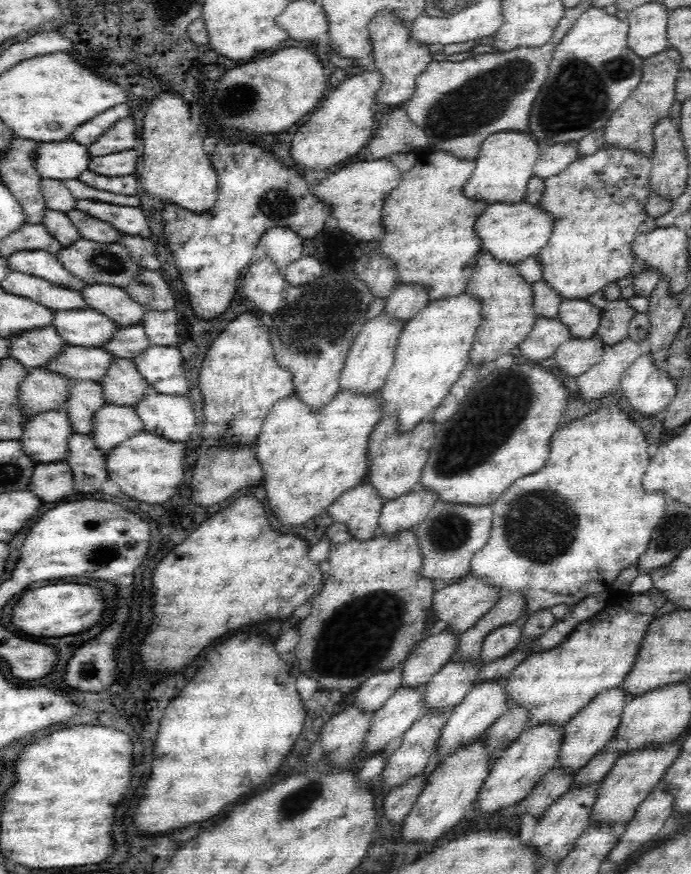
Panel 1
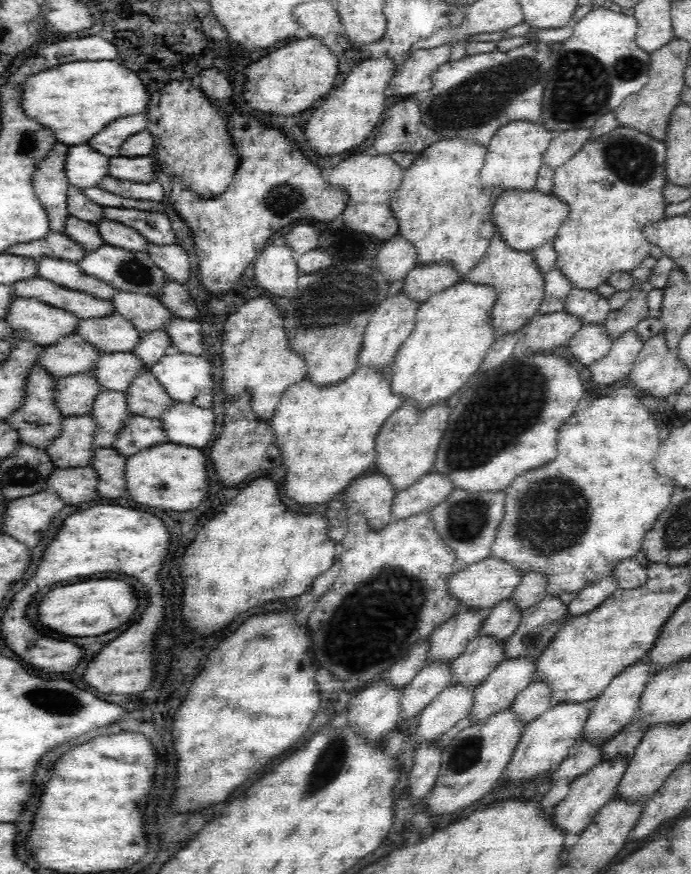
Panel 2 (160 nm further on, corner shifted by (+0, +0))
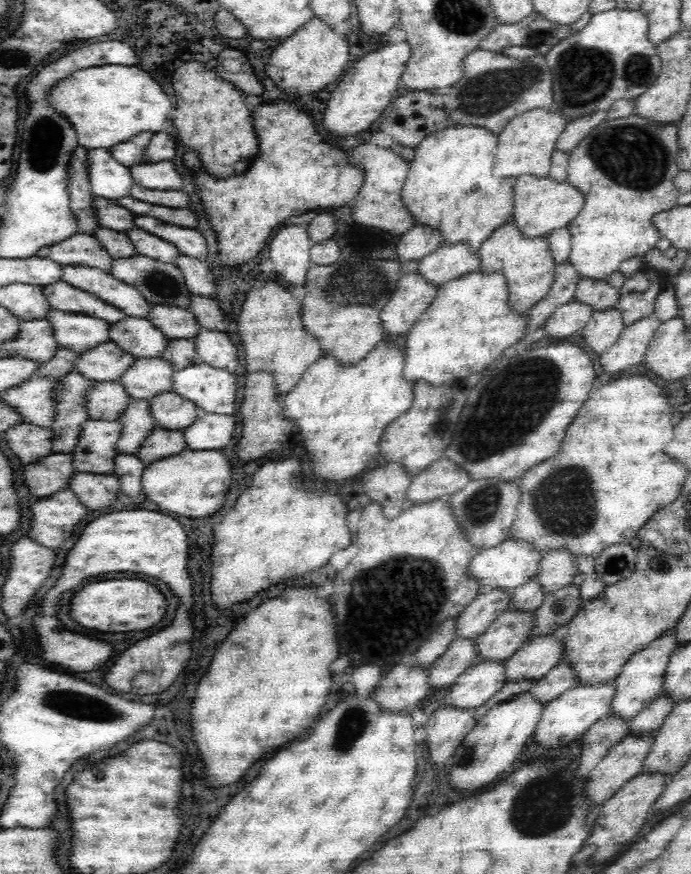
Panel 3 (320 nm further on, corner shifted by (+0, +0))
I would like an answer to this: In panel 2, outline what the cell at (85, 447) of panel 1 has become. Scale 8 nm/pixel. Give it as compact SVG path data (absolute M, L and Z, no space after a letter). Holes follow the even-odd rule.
M94 447L91 466L98 473L97 494L103 498L122 498L127 496L125 487L126 457L114 447Z

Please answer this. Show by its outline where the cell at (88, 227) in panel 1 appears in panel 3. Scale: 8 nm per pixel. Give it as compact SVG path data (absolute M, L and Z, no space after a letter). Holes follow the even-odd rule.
M134 228L125 233L129 241L136 247L138 254L160 262L177 266L177 260L184 255L172 243Z

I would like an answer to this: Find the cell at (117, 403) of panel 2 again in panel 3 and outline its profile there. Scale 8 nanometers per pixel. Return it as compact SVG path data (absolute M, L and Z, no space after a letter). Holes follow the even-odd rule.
M134 399L119 420L123 433L117 442L117 450L124 454L135 455L153 428L159 426L151 416L150 404L146 399Z

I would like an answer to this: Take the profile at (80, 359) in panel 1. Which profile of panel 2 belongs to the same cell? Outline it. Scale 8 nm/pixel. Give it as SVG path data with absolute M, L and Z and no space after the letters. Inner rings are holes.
M133 352L103 353L90 376L104 389L125 392L142 372L151 372Z

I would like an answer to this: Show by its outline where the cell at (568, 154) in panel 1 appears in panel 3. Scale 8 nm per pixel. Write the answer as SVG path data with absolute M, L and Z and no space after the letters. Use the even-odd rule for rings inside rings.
M608 109L606 111L595 111L590 115L570 121L560 135L560 138L558 138L557 150L571 153L585 136L592 132L595 126L607 120L608 112L610 112Z

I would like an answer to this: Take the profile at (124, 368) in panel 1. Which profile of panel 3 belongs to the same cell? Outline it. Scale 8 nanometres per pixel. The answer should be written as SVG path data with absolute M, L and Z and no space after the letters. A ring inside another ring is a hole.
M162 392L148 401L151 416L165 429L183 432L203 413L191 400L183 398L176 392Z

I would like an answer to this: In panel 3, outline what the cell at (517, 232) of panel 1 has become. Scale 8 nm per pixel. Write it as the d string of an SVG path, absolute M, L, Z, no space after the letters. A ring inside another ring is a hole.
M522 175L514 187L514 214L511 219L518 225L519 232L527 238L549 235L552 231L566 227L582 212L585 196L575 190L567 180L556 182L549 176Z

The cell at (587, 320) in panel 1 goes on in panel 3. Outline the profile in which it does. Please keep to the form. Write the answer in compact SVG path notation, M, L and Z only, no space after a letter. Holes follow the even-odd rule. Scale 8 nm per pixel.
M581 278L576 287L574 299L598 311L602 308L614 307L620 295L620 288L610 285L607 279Z

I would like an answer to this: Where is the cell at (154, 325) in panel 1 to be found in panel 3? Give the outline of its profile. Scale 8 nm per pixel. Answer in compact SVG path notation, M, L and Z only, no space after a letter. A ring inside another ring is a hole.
M200 327L192 341L197 350L199 362L217 369L226 369L231 374L240 374L238 351L227 333Z

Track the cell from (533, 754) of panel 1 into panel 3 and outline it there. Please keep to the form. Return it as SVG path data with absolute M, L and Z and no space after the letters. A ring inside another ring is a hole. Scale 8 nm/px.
M614 680L596 686L576 683L554 700L550 700L543 708L542 716L535 728L534 740L540 748L552 750L580 738L580 734L584 734L596 721L610 714L611 700L615 697L615 692Z

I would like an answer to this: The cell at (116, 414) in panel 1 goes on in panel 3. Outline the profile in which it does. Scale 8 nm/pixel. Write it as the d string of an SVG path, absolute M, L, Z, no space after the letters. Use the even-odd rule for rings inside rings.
M154 427L135 454L147 465L165 459L187 448L183 433L174 429Z

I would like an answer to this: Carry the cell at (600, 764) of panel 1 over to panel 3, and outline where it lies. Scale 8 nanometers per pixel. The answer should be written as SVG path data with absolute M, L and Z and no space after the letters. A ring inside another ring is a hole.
M660 695L659 698L654 699L647 707L644 707L644 710L633 716L629 734L640 736L644 732L659 729L674 706L674 702L668 699L668 696Z

